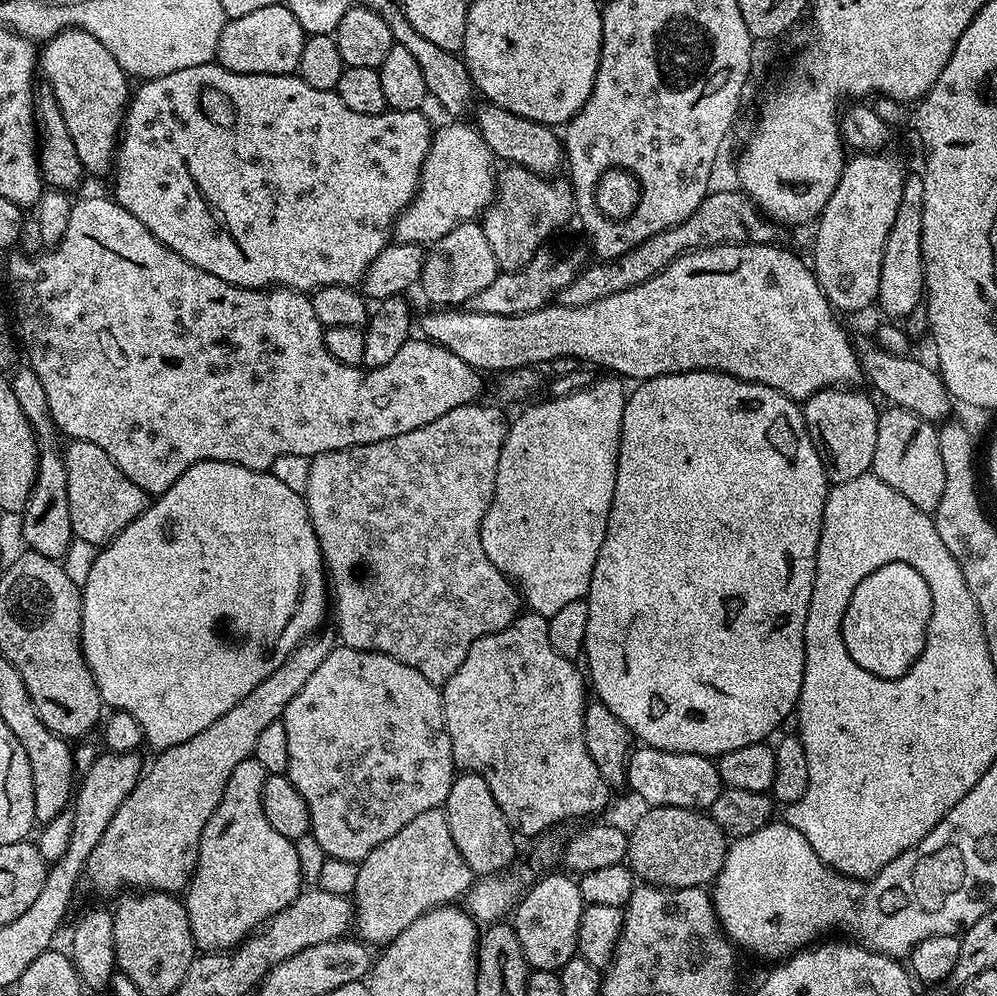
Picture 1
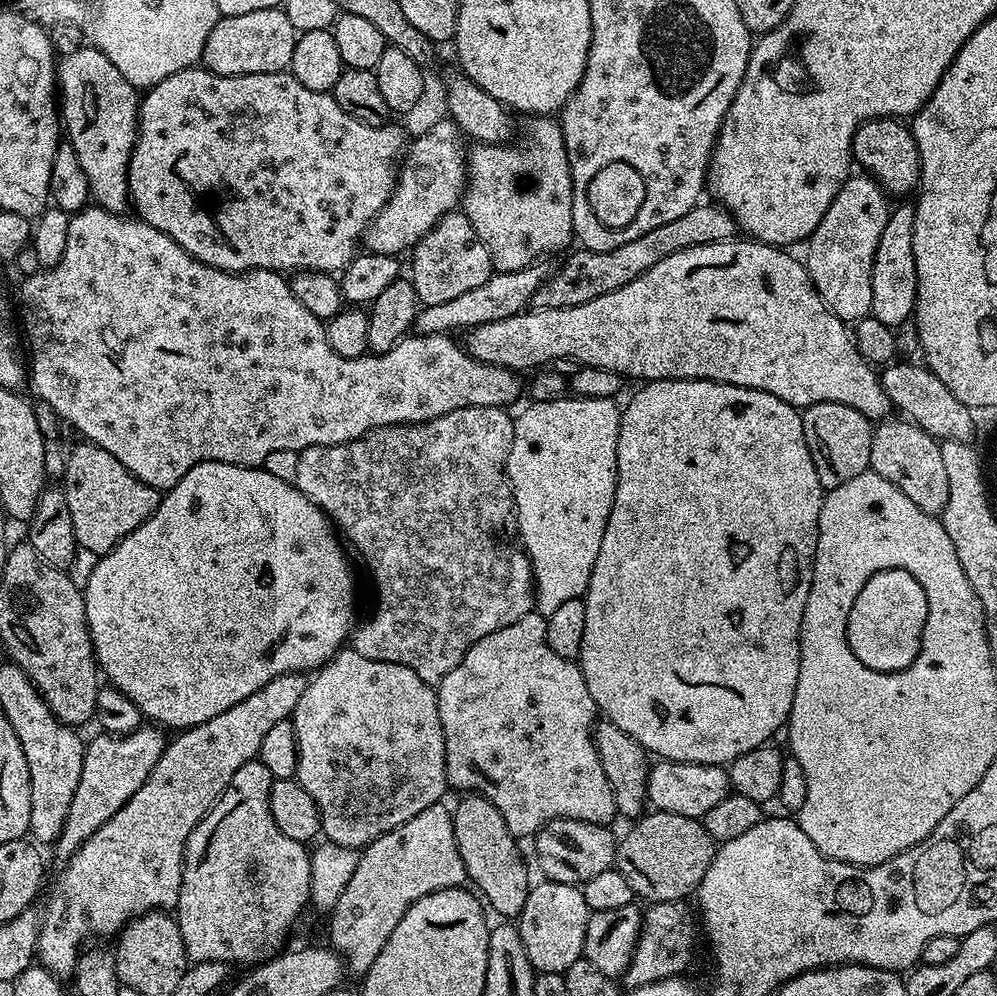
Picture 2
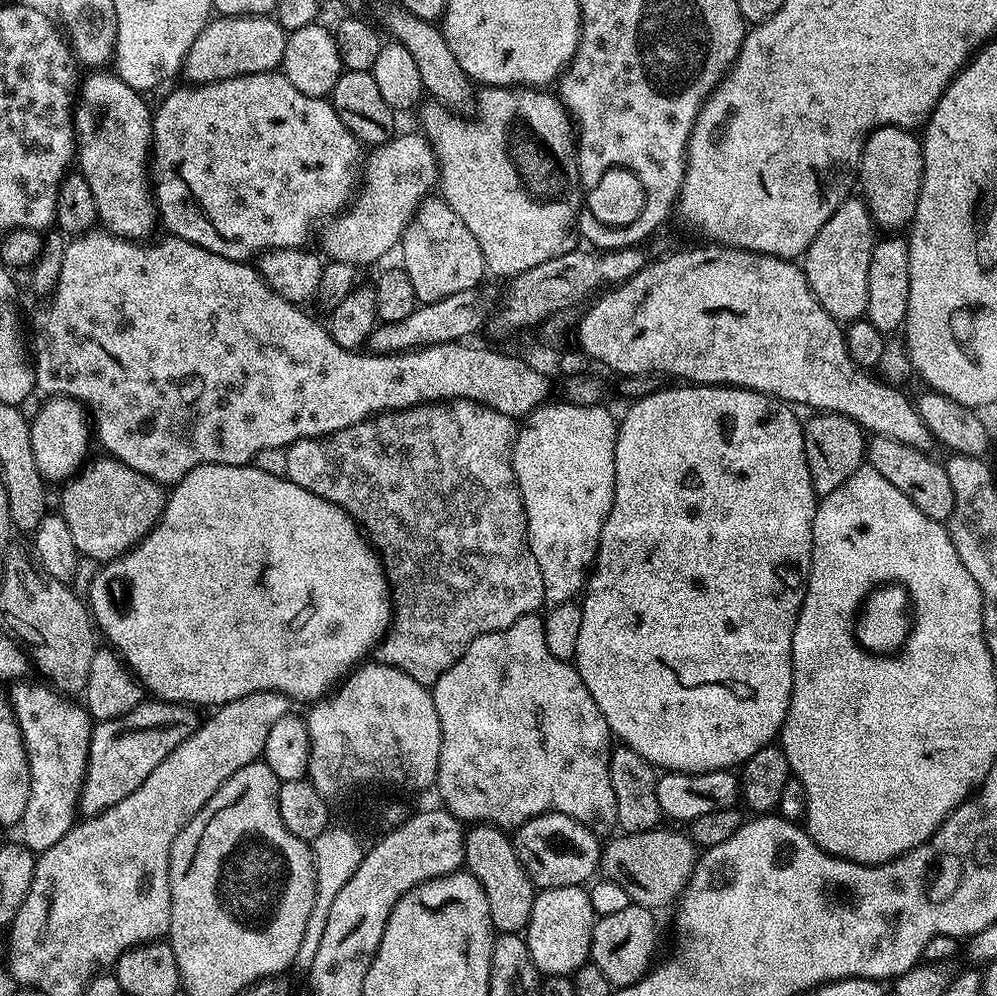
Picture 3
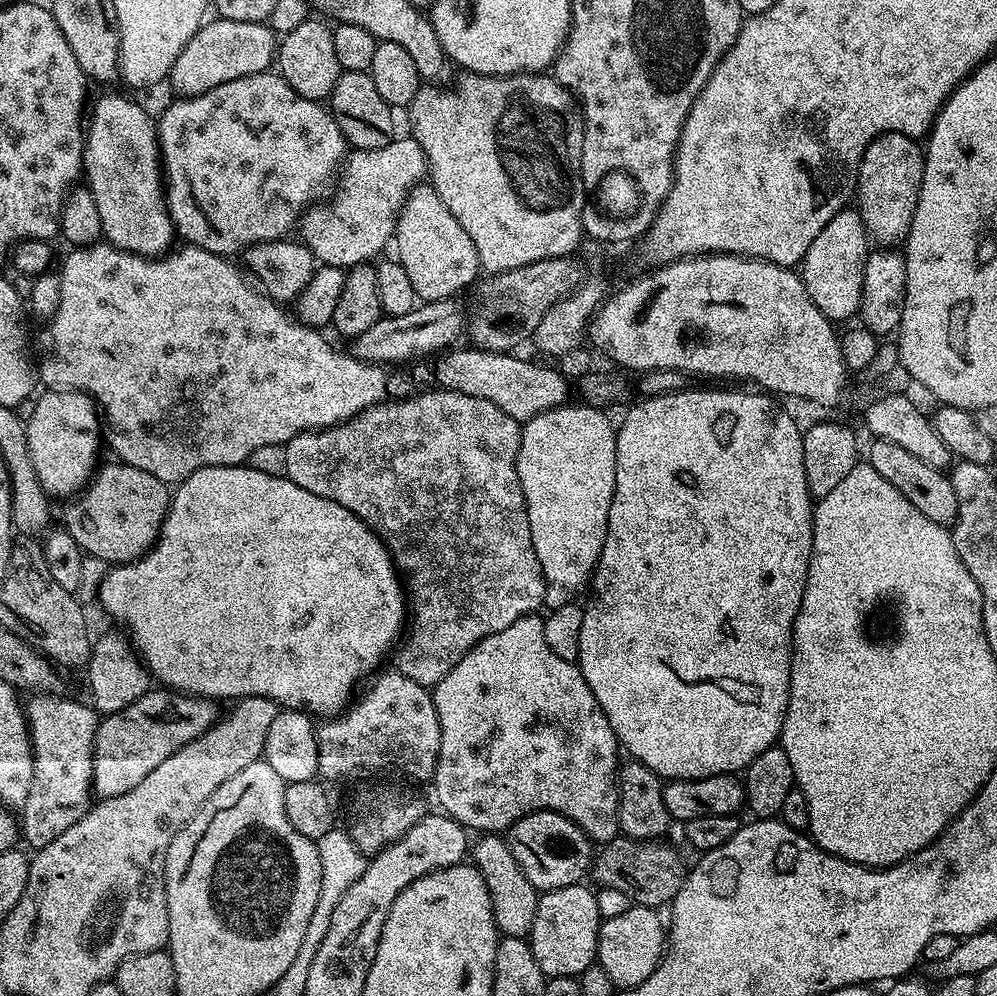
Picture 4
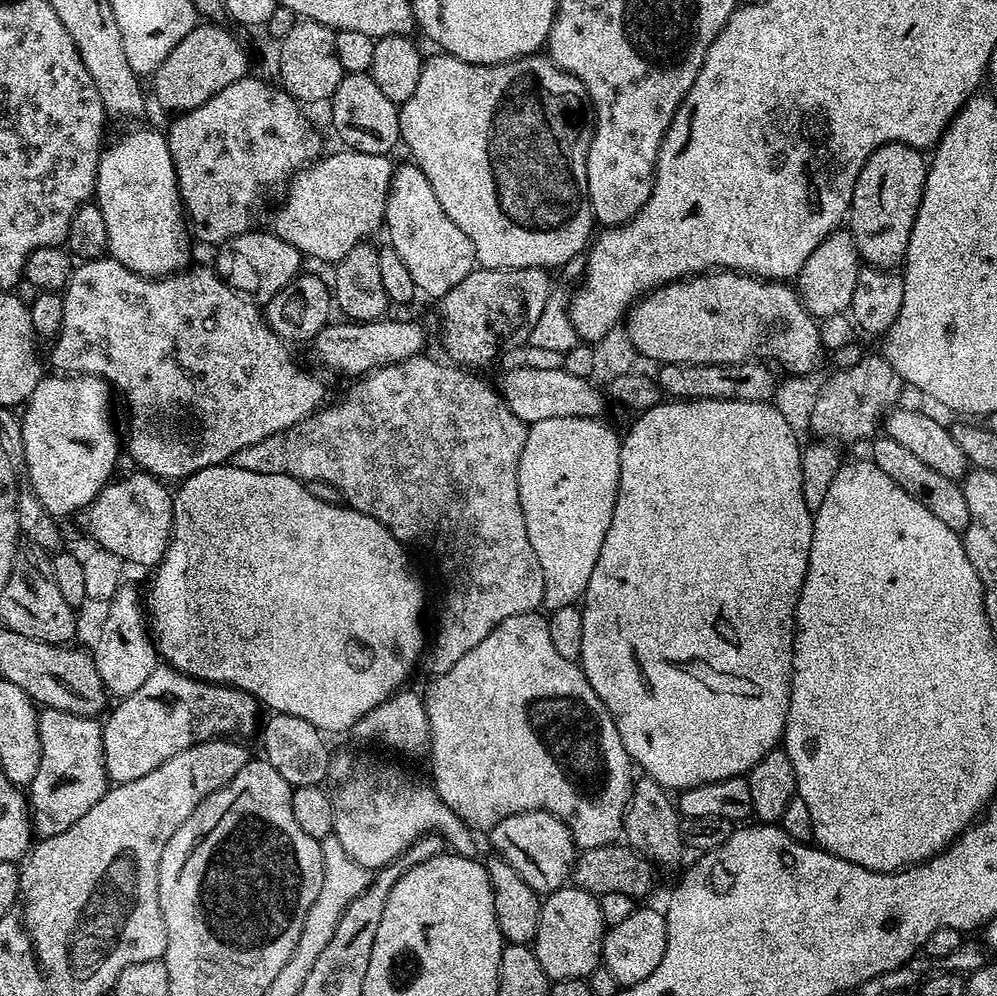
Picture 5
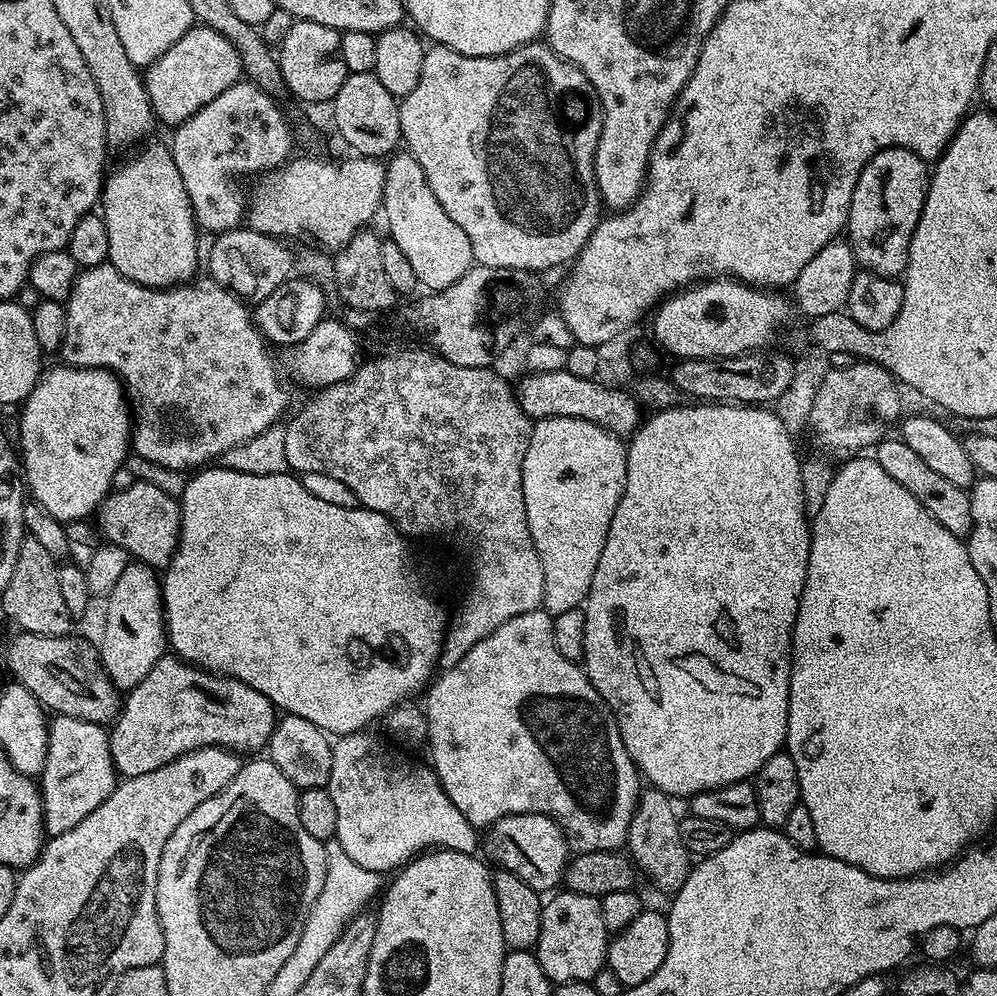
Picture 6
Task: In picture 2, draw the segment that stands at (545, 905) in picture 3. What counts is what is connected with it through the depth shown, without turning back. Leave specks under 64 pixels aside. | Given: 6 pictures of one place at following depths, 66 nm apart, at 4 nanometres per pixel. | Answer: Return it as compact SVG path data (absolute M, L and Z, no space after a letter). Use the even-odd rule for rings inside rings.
M544 880L539 883L533 883L529 887L526 906L522 906L522 914L518 917L522 946L526 946L526 954L536 972L564 973L567 968L574 966L574 962L581 960L584 954L586 926L590 915L586 898L583 891L575 884L559 884L553 880Z

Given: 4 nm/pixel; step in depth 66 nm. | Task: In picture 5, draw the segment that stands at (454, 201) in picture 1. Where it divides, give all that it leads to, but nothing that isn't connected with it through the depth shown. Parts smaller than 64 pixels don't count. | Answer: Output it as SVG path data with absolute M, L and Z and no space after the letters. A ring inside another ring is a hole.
M351 150L336 152L333 156L321 155L315 162L300 169L286 185L288 197L272 216L270 230L278 238L290 242L305 257L314 260L339 262L354 250L354 246L365 243L371 232L381 231L384 211L388 202L388 191L392 185L394 160L391 155L362 154Z

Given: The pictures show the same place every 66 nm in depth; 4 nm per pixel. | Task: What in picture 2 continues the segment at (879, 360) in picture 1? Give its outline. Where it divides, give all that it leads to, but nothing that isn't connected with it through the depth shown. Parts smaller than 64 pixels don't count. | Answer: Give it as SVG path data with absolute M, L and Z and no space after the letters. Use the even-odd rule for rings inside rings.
M893 362L879 373L880 385L886 390L893 409L926 430L926 434L930 434L935 440L969 443L973 439L971 436L977 435L972 409L958 402L958 398L954 398L954 394L946 390L946 382L942 382L942 378L935 376L923 363L900 363Z

